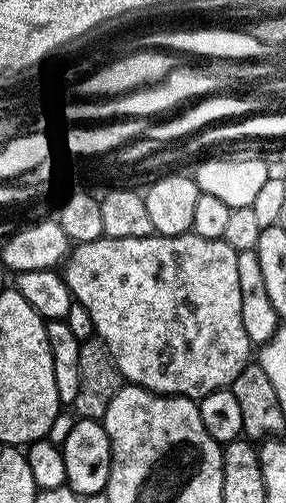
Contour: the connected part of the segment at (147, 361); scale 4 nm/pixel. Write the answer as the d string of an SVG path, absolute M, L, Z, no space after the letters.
M190 231L178 237L132 237L131 239L115 239L101 236L98 241L82 241L68 254L63 265L63 276L67 287L73 292L76 304L85 308L87 315L91 315L93 332L109 349L118 373L130 385L138 385L141 389L148 389L150 393L162 395L176 395L200 399L211 395L220 389L232 386L234 379L250 364L249 349L251 343L247 339L247 331L243 331L243 299L239 295L239 263L238 250L229 246L228 241L222 239L203 239L200 232Z

